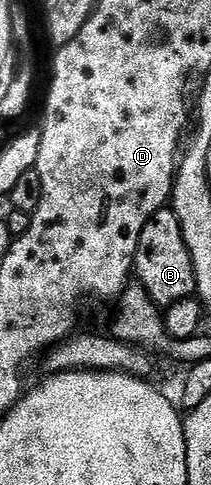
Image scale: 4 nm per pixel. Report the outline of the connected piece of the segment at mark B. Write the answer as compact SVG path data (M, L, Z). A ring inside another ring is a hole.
M170 207L161 209L141 230L141 242L137 242L134 275L138 283L149 294L149 298L160 309L167 309L171 304L189 300L195 296L195 279L193 278L193 258L189 258L189 246L181 238L181 222L177 222Z

